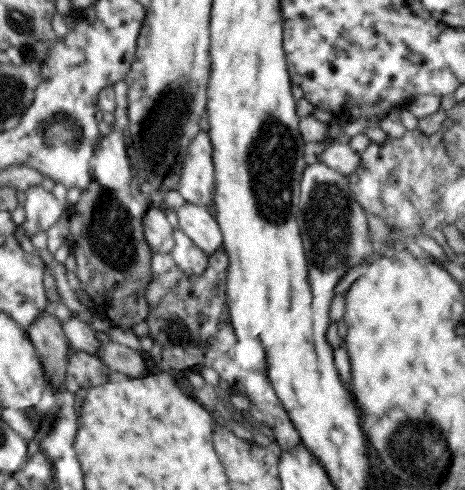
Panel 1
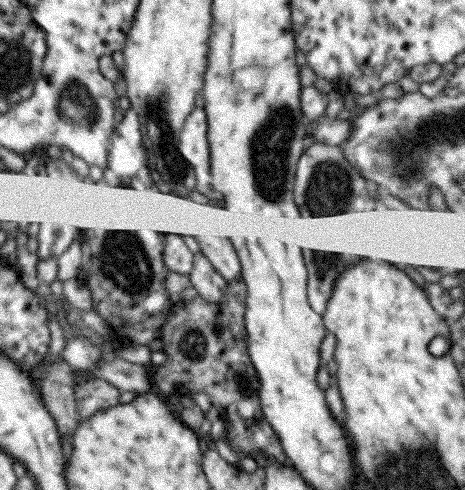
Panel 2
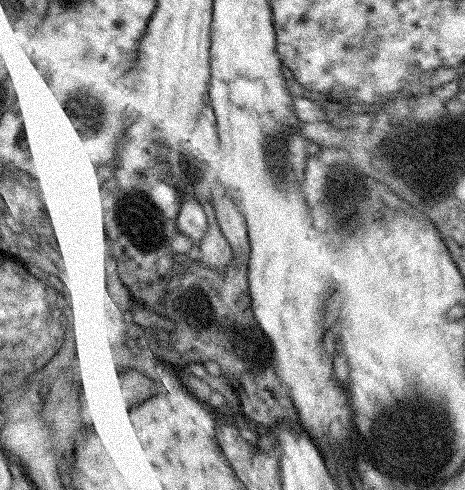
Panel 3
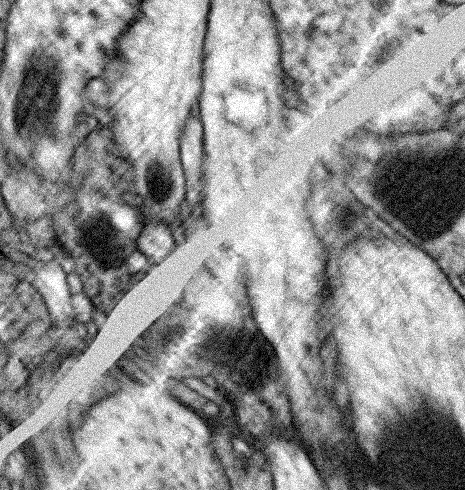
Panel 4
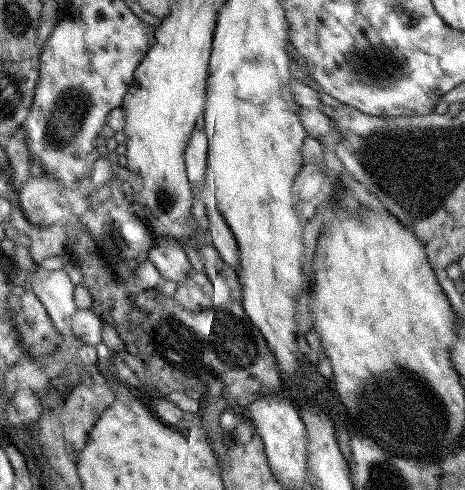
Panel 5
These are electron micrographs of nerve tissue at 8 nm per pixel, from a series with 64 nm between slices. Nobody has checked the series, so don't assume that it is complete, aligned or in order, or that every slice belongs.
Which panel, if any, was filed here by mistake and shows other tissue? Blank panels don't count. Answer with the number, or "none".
none

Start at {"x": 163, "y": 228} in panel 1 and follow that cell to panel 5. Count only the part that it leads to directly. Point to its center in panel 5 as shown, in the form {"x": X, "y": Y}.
{"x": 171, "y": 261}

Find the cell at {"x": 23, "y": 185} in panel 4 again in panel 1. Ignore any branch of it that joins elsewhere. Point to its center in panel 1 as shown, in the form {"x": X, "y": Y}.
{"x": 43, "y": 212}

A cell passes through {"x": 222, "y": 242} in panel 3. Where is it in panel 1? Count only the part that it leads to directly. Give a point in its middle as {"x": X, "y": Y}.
{"x": 190, "y": 259}

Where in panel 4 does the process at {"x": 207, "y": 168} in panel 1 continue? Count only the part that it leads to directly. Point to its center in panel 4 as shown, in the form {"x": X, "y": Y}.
{"x": 192, "y": 138}

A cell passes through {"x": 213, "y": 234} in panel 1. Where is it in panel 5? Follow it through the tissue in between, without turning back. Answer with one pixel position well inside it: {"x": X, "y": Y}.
{"x": 219, "y": 233}

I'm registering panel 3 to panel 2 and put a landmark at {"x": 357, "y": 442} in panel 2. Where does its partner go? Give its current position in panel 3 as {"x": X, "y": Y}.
{"x": 361, "y": 406}

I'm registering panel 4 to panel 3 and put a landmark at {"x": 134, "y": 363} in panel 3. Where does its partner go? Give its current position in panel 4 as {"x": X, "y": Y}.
{"x": 83, "y": 345}

